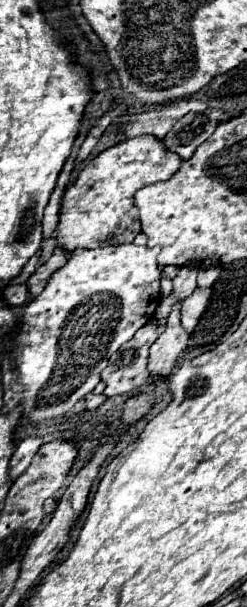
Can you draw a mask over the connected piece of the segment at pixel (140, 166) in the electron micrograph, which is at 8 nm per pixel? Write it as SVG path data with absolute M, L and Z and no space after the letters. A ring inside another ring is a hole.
M153 136L129 138L103 150L65 190L57 226L59 246L65 250L99 248L111 240L121 240L121 236L125 236L125 242L133 242L135 234L141 232L133 194L143 186L167 180L179 170L181 162L183 160L173 156L173 152L165 152L165 144L161 144L161 140L153 140ZM121 222L125 222L125 232L119 232Z

